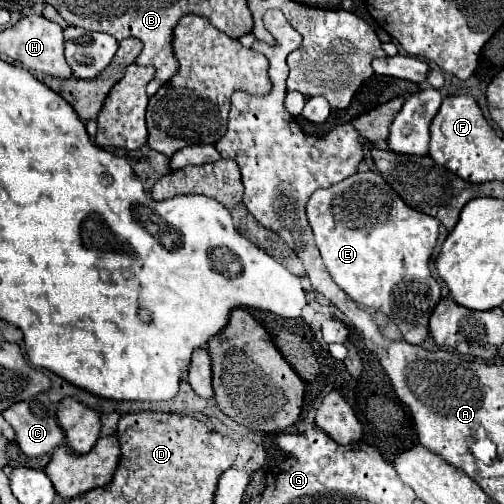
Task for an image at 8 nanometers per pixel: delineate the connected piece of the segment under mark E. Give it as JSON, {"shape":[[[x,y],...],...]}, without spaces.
{"shape":[[[357,172],[327,190],[317,190],[307,202],[307,222],[333,280],[361,308],[383,312],[397,324],[409,344],[421,346],[429,338],[431,310],[441,300],[441,286],[429,270],[429,260],[439,240],[439,220],[409,208],[377,172]]]}

